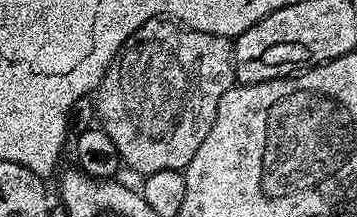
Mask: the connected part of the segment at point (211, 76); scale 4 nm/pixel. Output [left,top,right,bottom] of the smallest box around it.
[94,18,236,176]

